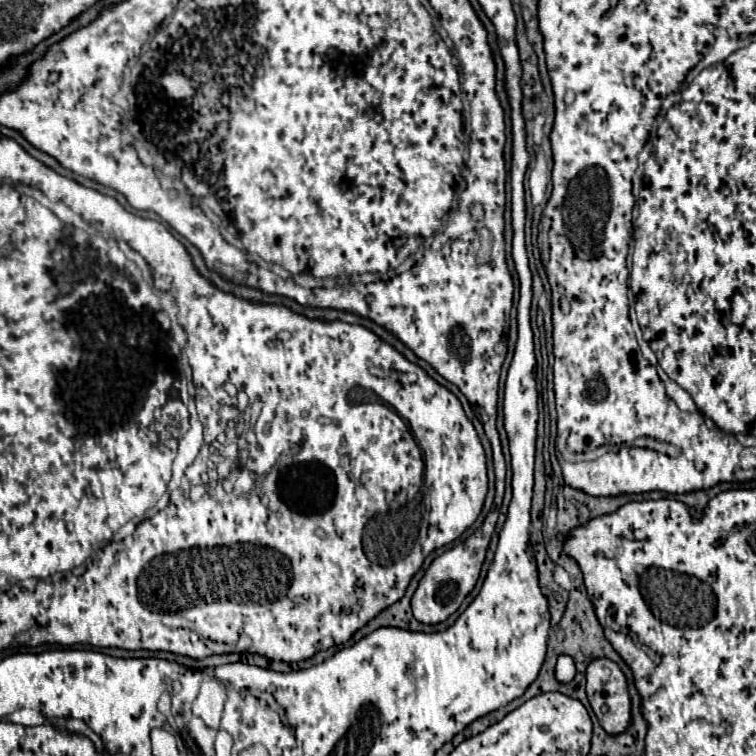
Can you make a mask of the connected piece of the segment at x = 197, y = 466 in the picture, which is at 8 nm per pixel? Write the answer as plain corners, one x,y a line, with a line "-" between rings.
195,460
194,463
187,468
183,480
189,481
190,488
193,488
194,486
197,485
202,485
203,482
201,479
201,475
202,473
204,473
205,470
207,472
209,470
206,462
204,462
204,460
202,461

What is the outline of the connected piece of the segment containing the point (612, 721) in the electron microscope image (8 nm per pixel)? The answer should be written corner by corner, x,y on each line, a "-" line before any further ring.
593,659
587,665
587,697
609,735
619,735
631,725
631,697
623,671
611,659

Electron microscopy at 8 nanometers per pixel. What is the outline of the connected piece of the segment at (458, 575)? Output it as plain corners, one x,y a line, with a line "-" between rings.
497,509
491,510
484,520
483,527
475,535
467,537
463,543
457,543
453,549
445,551
431,563
431,567
427,569
425,577
419,581
419,587
411,599
411,609
417,621
425,625
437,625
447,621
459,609
463,599
473,591
485,559
487,545
495,531
498,515

